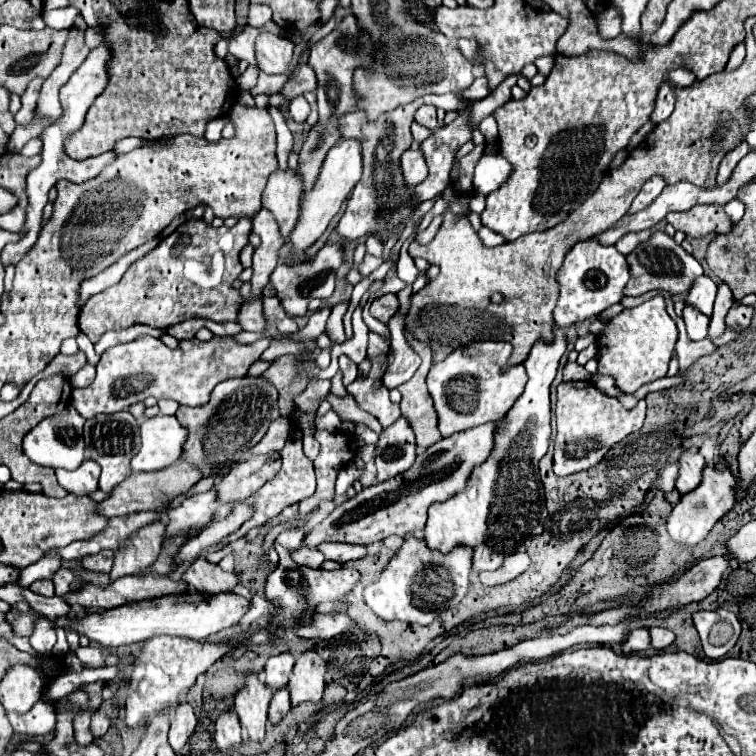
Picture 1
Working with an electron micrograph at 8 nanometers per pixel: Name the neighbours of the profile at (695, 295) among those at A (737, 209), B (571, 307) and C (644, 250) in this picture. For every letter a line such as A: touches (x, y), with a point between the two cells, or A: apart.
A: apart
B: apart
C: touches (694, 282)

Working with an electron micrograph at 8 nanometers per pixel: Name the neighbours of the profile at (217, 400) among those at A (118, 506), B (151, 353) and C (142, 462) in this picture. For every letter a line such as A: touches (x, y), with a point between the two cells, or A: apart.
A: touches (192, 464)
B: touches (211, 392)
C: touches (186, 434)

